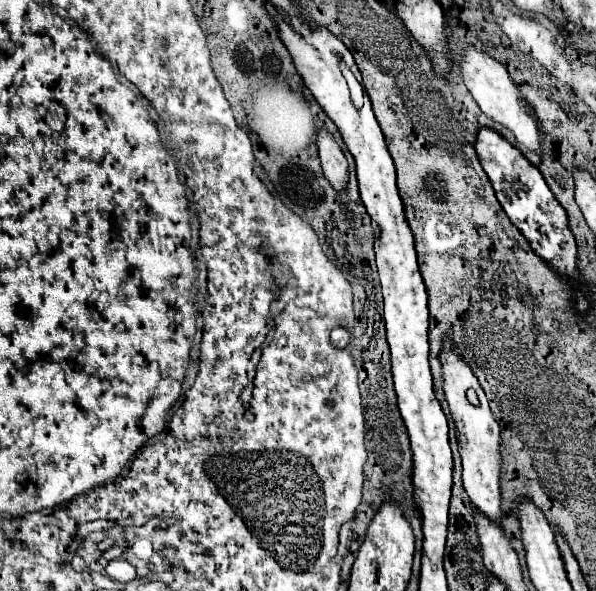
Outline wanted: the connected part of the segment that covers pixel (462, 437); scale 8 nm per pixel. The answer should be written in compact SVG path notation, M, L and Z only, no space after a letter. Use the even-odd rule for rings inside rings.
M443 338L443 350L439 354L441 368L443 368L443 392L445 400L449 404L457 442L459 442L459 454L463 460L463 488L469 494L471 502L491 520L501 520L501 490L499 490L499 474L501 474L501 454L499 454L499 434L501 428L495 422L485 392L469 368L469 364L455 352L455 346L451 338ZM469 392L475 392L477 404L469 400Z

